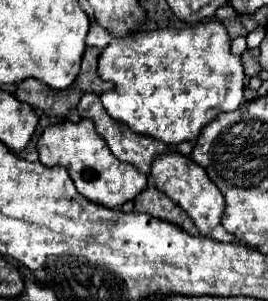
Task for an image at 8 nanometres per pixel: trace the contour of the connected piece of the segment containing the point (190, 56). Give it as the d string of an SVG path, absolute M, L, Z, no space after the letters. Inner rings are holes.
M205 22L187 28L163 28L139 32L125 40L111 40L99 56L99 76L111 80L113 90L101 94L101 102L109 116L129 126L133 132L161 140L175 146L179 142L193 142L201 130L213 122L221 112L237 110L243 102L243 66L241 58L231 54L231 38L221 22Z

